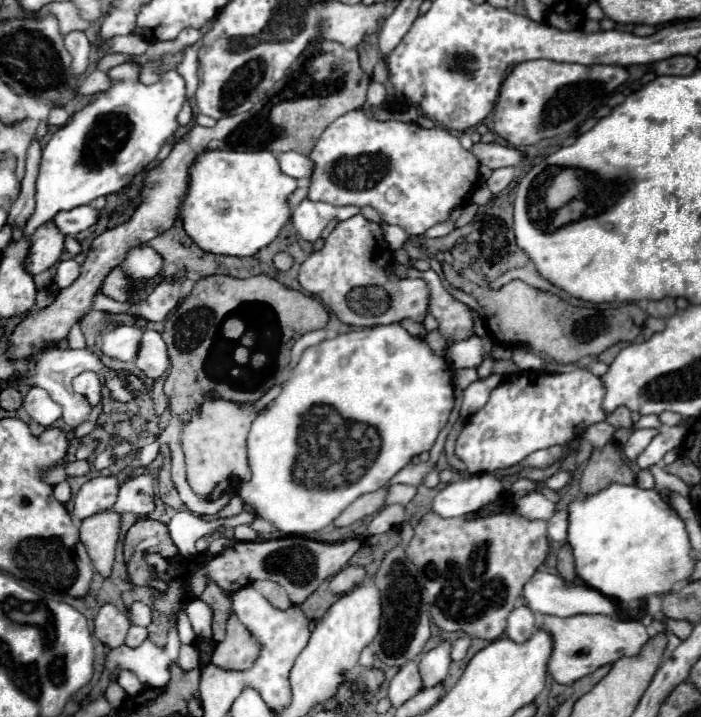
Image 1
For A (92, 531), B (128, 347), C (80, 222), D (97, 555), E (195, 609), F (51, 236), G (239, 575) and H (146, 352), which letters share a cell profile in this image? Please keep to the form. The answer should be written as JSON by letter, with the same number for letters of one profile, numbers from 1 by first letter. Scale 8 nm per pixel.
{"A":1,"B":2,"C":3,"D":1,"E":4,"F":5,"G":6,"H":7}

